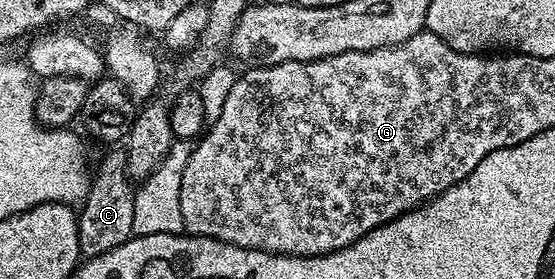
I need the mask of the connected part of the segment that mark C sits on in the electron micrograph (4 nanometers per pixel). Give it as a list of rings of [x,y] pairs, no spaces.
[[[123,150],[108,152],[111,153],[104,158],[99,173],[96,176],[94,173],[87,196],[82,200],[77,212],[79,251],[87,258],[109,254],[109,250],[117,250],[117,246],[130,240],[133,235],[134,196],[137,188],[127,174],[127,154]]]

